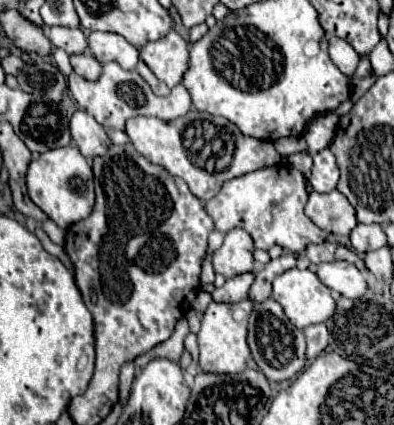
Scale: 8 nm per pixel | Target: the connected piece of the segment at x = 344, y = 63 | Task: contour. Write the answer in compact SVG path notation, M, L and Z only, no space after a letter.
M336 36L328 40L328 52L331 60L337 64L337 68L345 74L353 74L353 70L359 64L359 54L345 40Z

